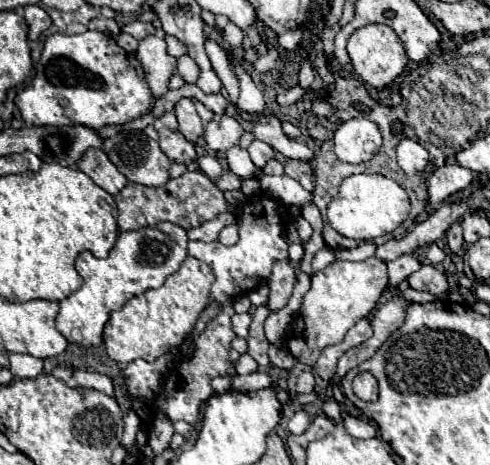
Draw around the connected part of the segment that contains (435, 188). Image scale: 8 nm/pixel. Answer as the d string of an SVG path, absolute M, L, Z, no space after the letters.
M443 165L437 167L431 177L427 179L427 193L429 203L437 205L445 201L449 195L465 189L473 179L473 171L461 167L461 165Z

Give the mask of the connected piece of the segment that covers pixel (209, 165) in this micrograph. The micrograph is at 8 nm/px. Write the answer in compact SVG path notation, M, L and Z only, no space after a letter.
M205 155L205 157L199 157L197 159L197 163L199 163L199 169L209 177L209 179L217 179L217 177L221 177L221 165L219 165L219 161L215 159L215 157L209 157L209 155Z

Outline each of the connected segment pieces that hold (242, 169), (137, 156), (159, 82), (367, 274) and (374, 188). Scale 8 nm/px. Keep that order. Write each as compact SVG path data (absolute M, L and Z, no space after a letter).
M239 145L231 147L225 155L227 155L227 161L229 161L229 169L231 169L235 175L243 177L243 179L249 179L249 177L253 177L253 175L259 171L259 169L251 163L247 149L243 149L243 147L239 147Z
M121 131L115 137L109 137L103 141L101 147L107 157L111 159L111 163L133 183L139 185L147 185L147 187L159 187L163 183L167 183L169 179L169 167L171 161L167 159L167 155L161 151L159 143L149 139L143 131Z
M149 35L139 41L137 59L141 61L153 97L161 97L167 93L167 83L171 73L175 71L177 59L165 51L165 39Z
M369 257L361 263L337 259L335 263L327 265L323 271L315 273L311 277L311 289L305 293L303 305L299 309L299 317L295 321L293 333L297 335L287 341L289 353L297 361L305 365L313 365L323 347L339 343L349 331L349 327L357 323L357 319L363 319L371 313L371 309L377 305L379 297L387 287L389 287L387 265L377 257Z
M351 175L343 181L343 189L329 205L331 225L351 239L375 239L397 229L409 213L407 193L389 177L383 175Z

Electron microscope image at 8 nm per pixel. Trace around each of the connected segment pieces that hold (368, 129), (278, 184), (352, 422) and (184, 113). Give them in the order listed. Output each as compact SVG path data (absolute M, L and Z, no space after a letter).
M349 119L335 129L335 153L345 163L365 163L381 149L381 131L373 121Z
M261 175L259 183L267 195L273 195L273 199L281 199L281 203L285 203L287 207L297 205L299 209L303 209L307 203L313 203L313 193L303 189L299 181L291 179L289 175Z
M347 415L347 417L343 419L343 423L345 423L347 433L353 435L353 437L357 437L357 439L371 439L371 437L377 437L377 429L375 429L367 419Z
M183 97L177 105L175 105L175 115L177 115L177 121L179 121L179 131L195 143L195 139L203 133L203 127L201 127L201 119L195 111L195 103L187 97Z

